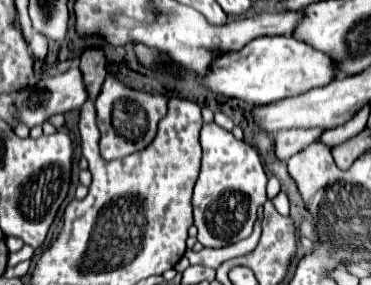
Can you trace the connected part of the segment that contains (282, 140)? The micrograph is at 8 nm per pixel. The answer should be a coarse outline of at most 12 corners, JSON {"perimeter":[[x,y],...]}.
{"perimeter":[[290,128],[276,134],[276,156],[288,160],[312,142],[322,128]]}

